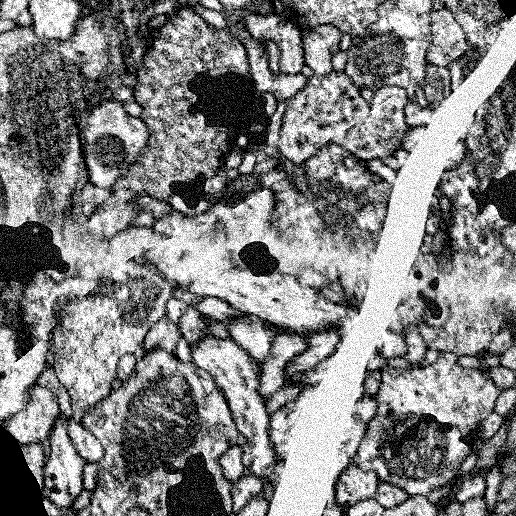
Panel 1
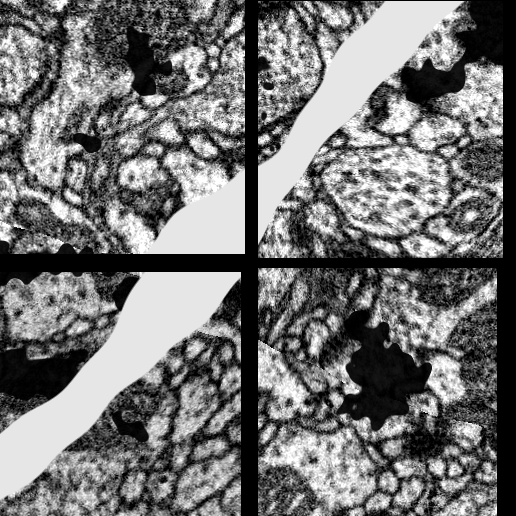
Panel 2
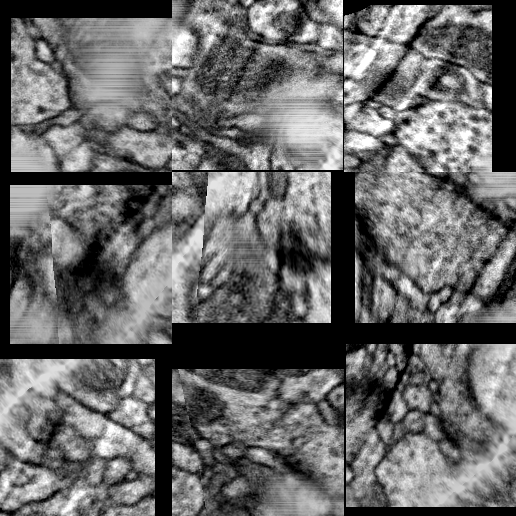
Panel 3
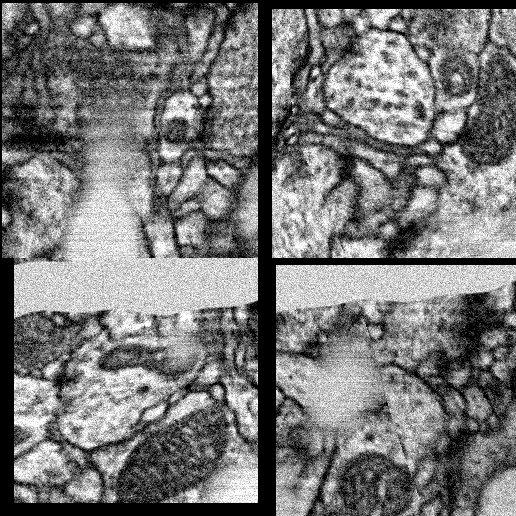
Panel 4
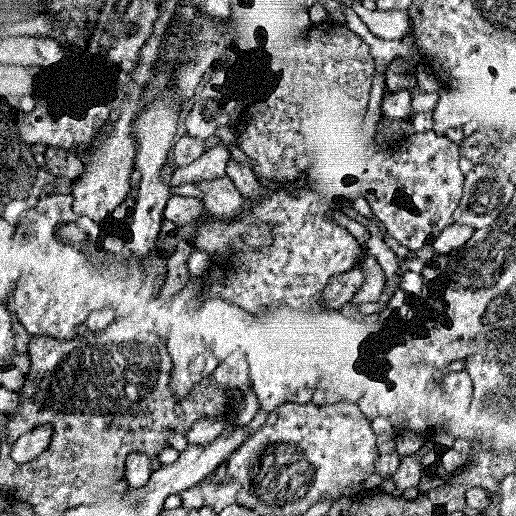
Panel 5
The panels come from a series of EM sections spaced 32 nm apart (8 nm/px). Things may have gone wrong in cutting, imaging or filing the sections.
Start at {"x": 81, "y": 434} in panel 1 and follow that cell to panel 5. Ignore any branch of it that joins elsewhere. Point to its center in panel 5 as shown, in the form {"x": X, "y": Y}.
{"x": 14, "y": 376}

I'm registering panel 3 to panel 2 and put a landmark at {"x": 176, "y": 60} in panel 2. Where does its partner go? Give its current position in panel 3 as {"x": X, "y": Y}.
{"x": 268, "y": 30}

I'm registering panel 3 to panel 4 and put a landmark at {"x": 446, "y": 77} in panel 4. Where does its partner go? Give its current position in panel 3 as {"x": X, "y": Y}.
{"x": 443, "y": 88}

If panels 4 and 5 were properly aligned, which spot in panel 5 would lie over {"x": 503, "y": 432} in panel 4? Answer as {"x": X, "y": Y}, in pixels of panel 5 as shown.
{"x": 413, "y": 504}

